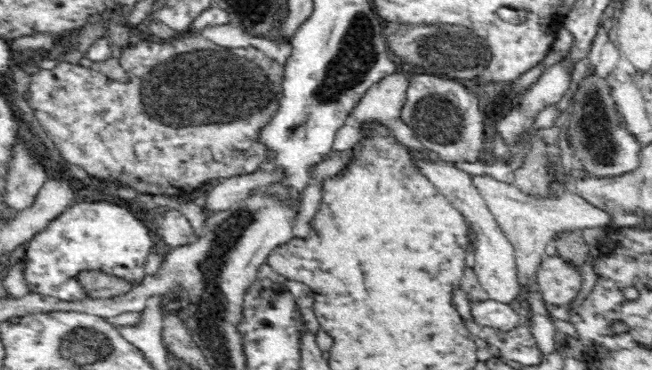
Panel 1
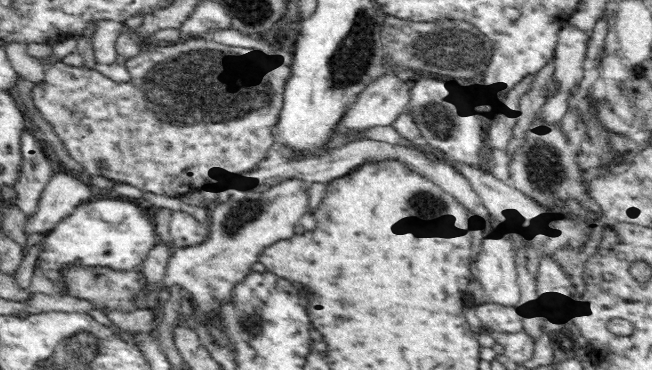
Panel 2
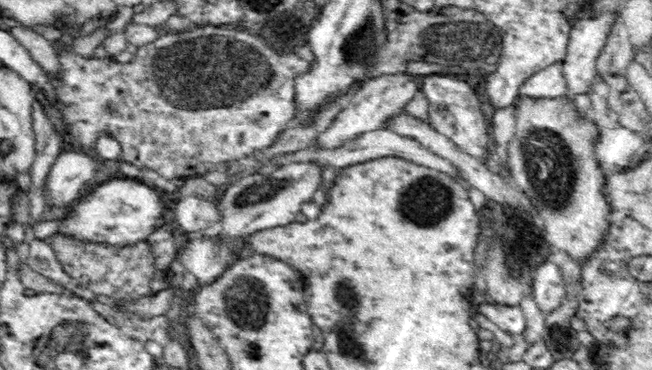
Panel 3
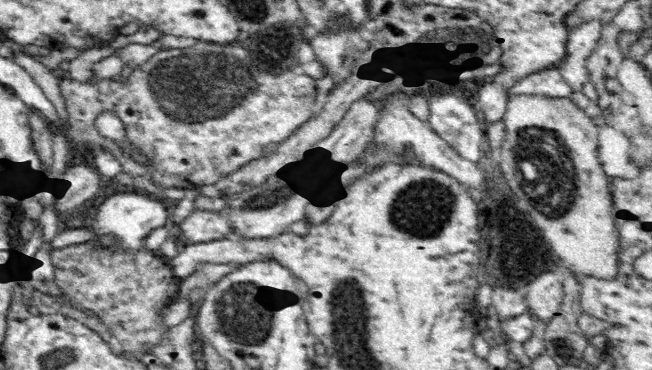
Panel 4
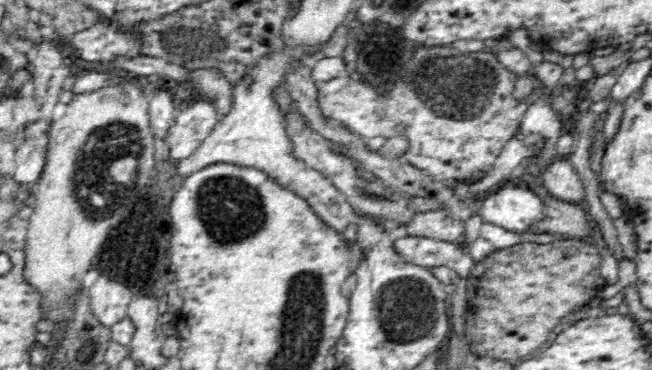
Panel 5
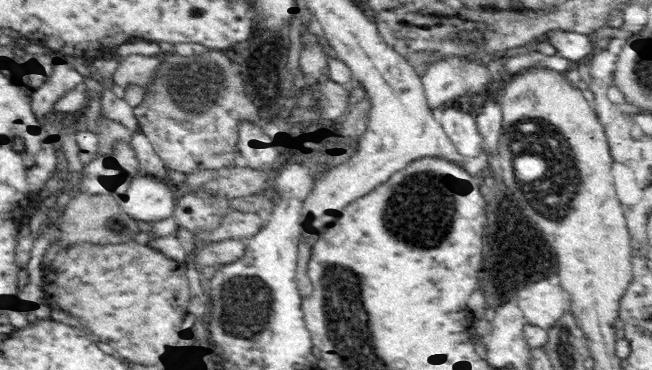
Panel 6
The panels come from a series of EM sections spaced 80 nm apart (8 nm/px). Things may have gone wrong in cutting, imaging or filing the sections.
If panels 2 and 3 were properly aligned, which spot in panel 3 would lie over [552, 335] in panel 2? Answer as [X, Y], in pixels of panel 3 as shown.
[550, 332]

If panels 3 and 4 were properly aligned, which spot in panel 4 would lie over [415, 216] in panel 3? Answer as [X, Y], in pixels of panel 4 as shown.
[413, 224]

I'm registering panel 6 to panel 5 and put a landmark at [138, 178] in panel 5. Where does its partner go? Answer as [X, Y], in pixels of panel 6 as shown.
[513, 178]

